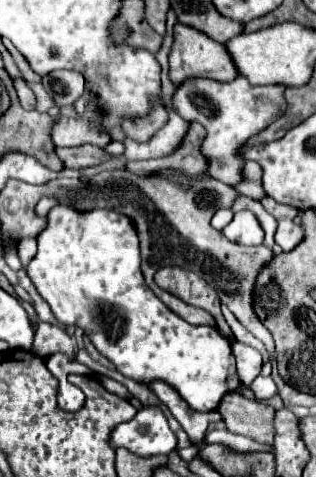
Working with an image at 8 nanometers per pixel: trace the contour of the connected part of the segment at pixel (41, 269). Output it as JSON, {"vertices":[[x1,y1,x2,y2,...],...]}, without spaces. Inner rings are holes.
{"vertices":[[57,205,49,211,47,227,37,235,37,243,39,251,29,263,27,275,35,283,39,295,49,303,59,323,81,327,95,349,107,357,119,373,139,383,161,379,173,385,195,411,215,411,227,393,241,391,243,395,249,395,249,389,241,389,243,383,235,371,231,343,215,327,191,325,175,315,145,285,139,269,141,255,137,229,127,215,109,209,77,213,71,207]]}

